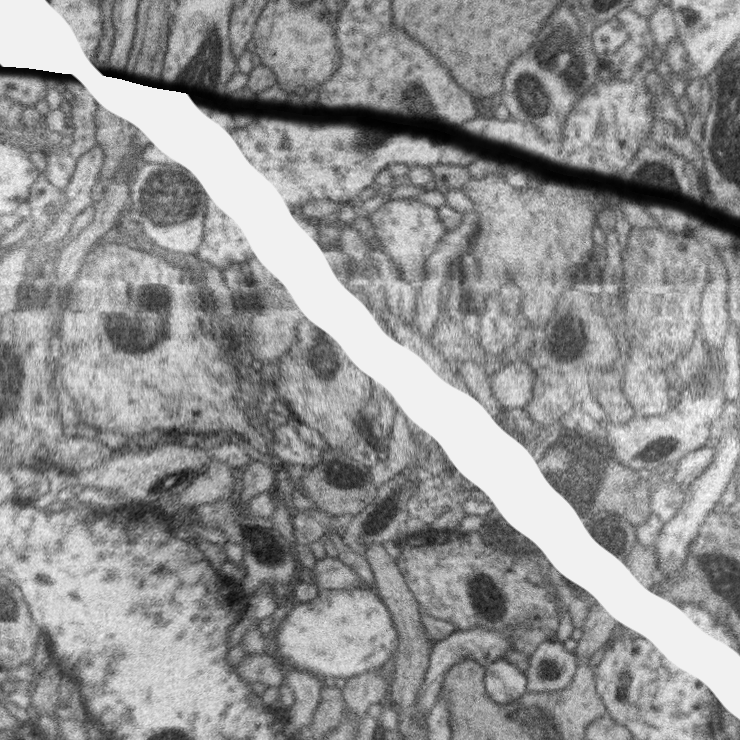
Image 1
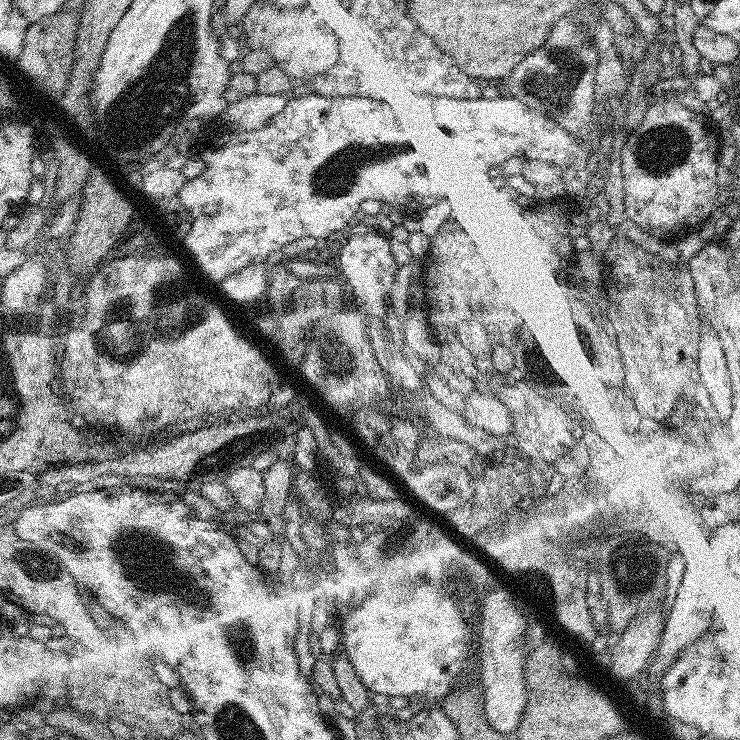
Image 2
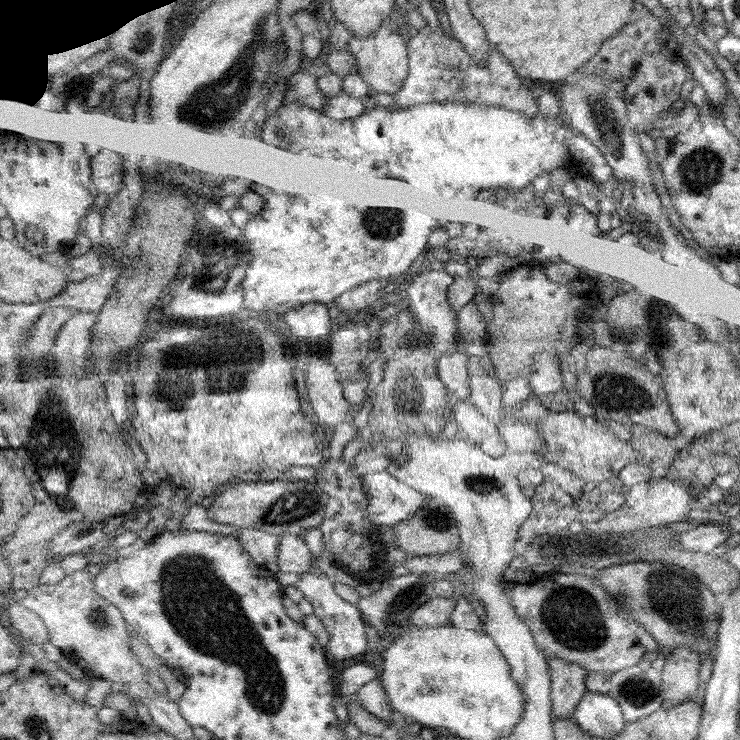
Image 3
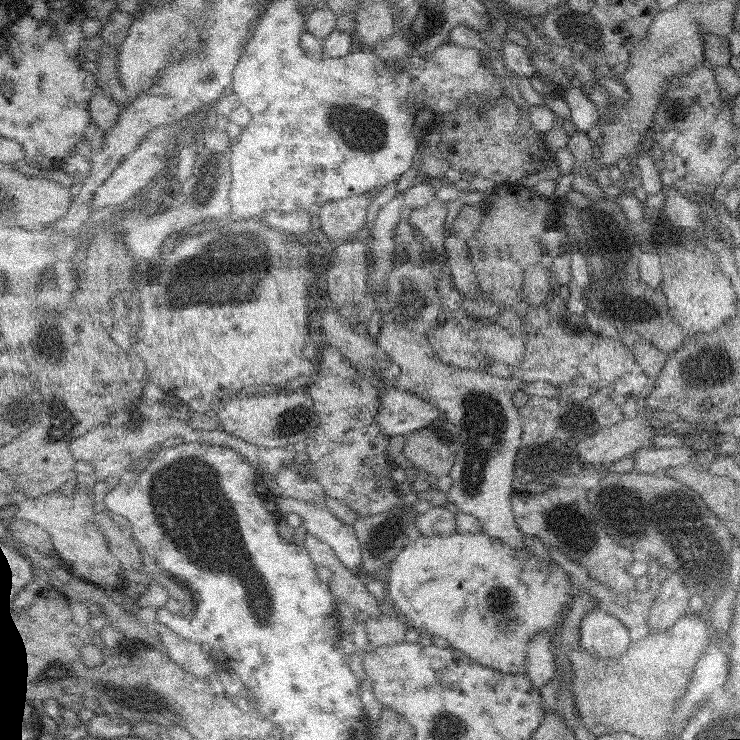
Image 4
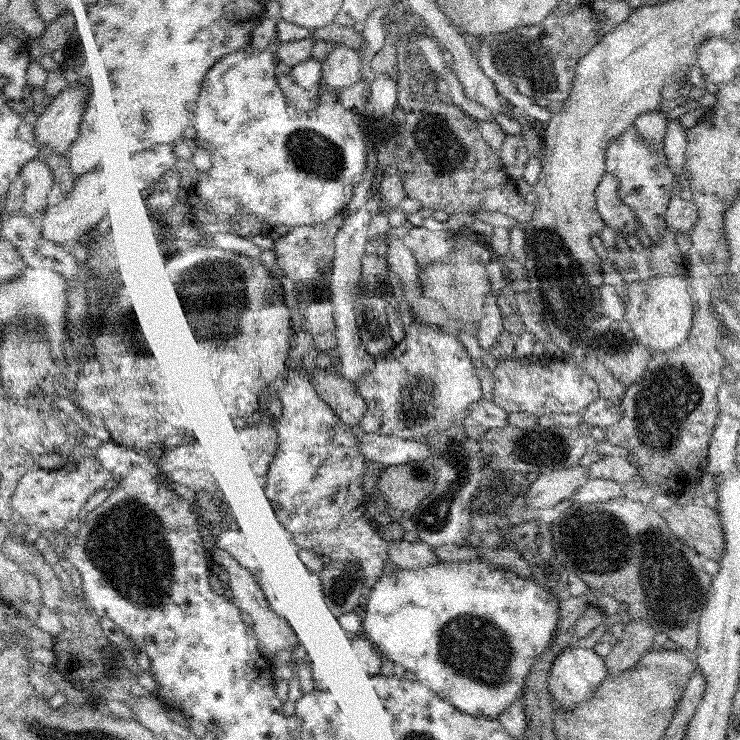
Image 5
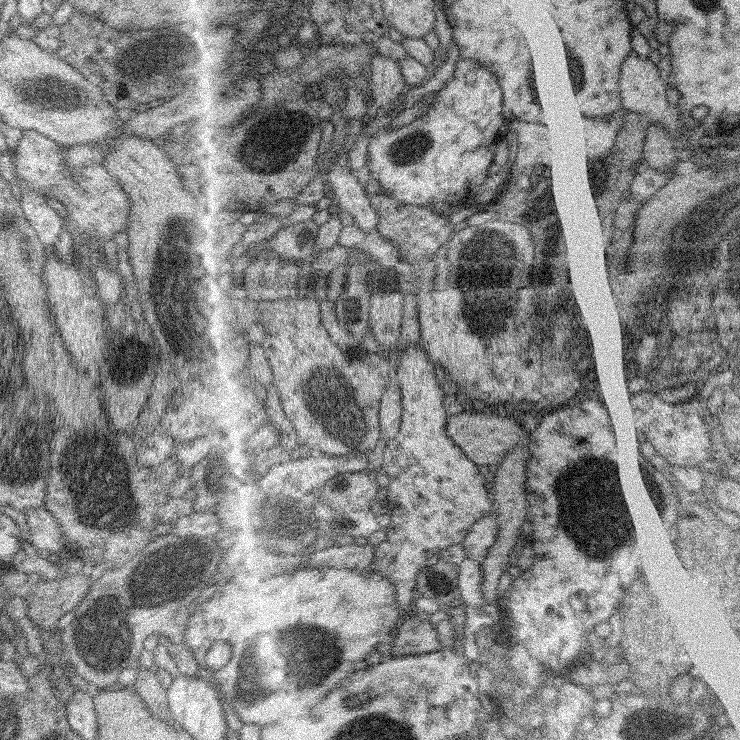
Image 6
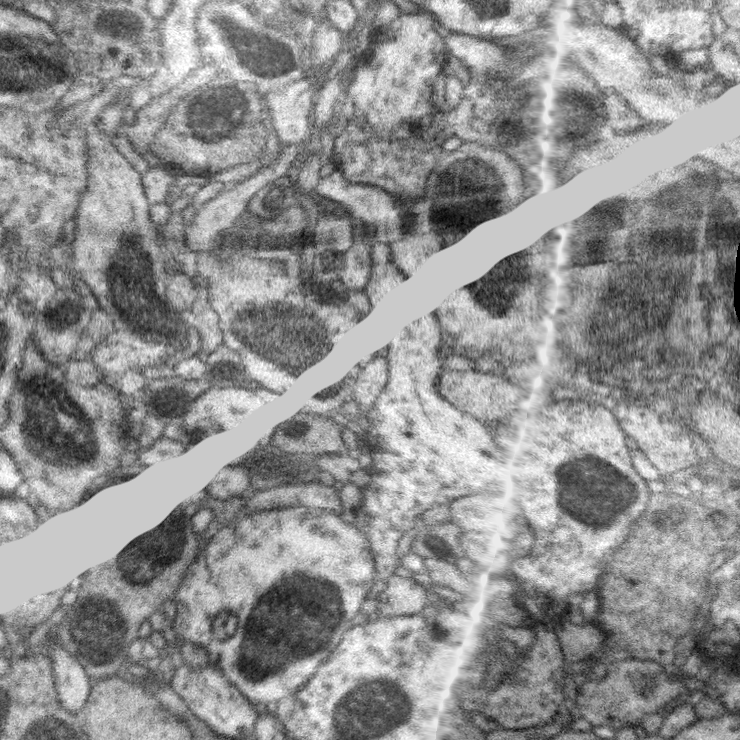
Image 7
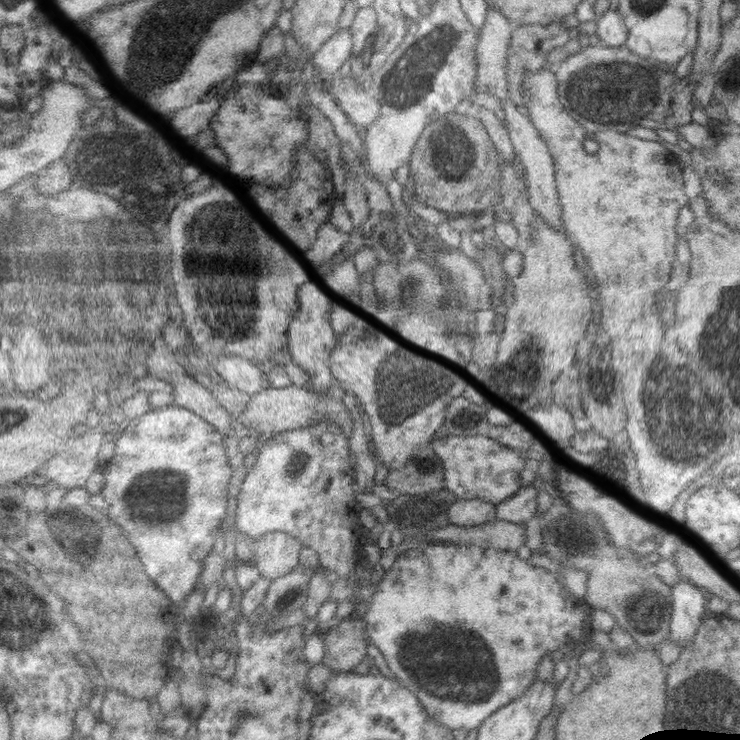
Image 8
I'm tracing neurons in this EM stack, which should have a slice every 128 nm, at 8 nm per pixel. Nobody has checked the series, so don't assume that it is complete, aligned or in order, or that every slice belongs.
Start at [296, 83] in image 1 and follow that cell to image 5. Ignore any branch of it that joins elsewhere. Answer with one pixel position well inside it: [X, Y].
[345, 67]

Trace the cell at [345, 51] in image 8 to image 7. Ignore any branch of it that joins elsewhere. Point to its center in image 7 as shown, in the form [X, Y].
[339, 13]

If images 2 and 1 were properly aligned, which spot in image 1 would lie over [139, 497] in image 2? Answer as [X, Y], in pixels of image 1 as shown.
[114, 513]

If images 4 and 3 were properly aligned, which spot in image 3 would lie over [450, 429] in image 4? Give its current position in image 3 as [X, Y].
[452, 521]

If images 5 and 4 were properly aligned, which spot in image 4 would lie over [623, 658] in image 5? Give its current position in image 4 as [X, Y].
[652, 631]

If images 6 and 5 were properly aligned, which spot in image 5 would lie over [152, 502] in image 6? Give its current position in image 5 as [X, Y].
[613, 457]

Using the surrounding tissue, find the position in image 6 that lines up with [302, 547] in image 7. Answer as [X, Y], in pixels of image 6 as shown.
[311, 605]

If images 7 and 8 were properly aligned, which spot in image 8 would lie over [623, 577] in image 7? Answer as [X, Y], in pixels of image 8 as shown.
[129, 601]

